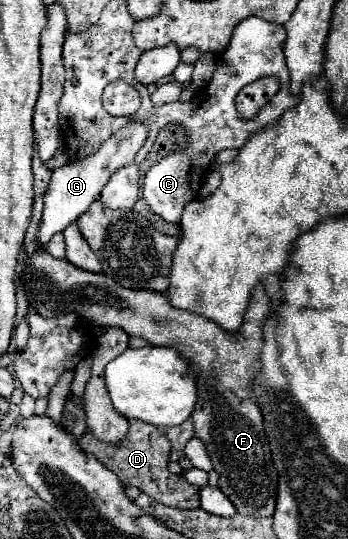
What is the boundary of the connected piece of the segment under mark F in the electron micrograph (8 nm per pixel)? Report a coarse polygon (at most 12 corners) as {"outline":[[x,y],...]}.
{"outline":[[46,251],[18,273],[42,317],[76,311],[172,347],[218,487],[272,517],[278,473],[252,389],[272,303],[238,333]]}

